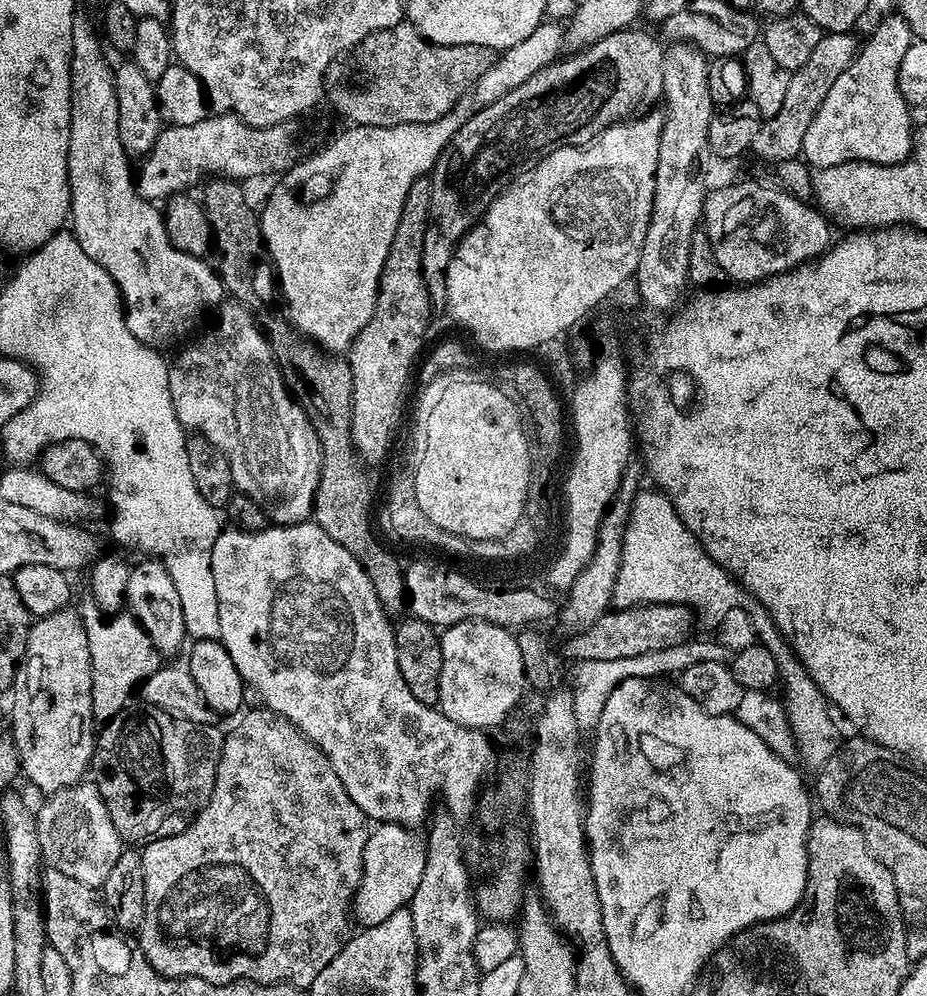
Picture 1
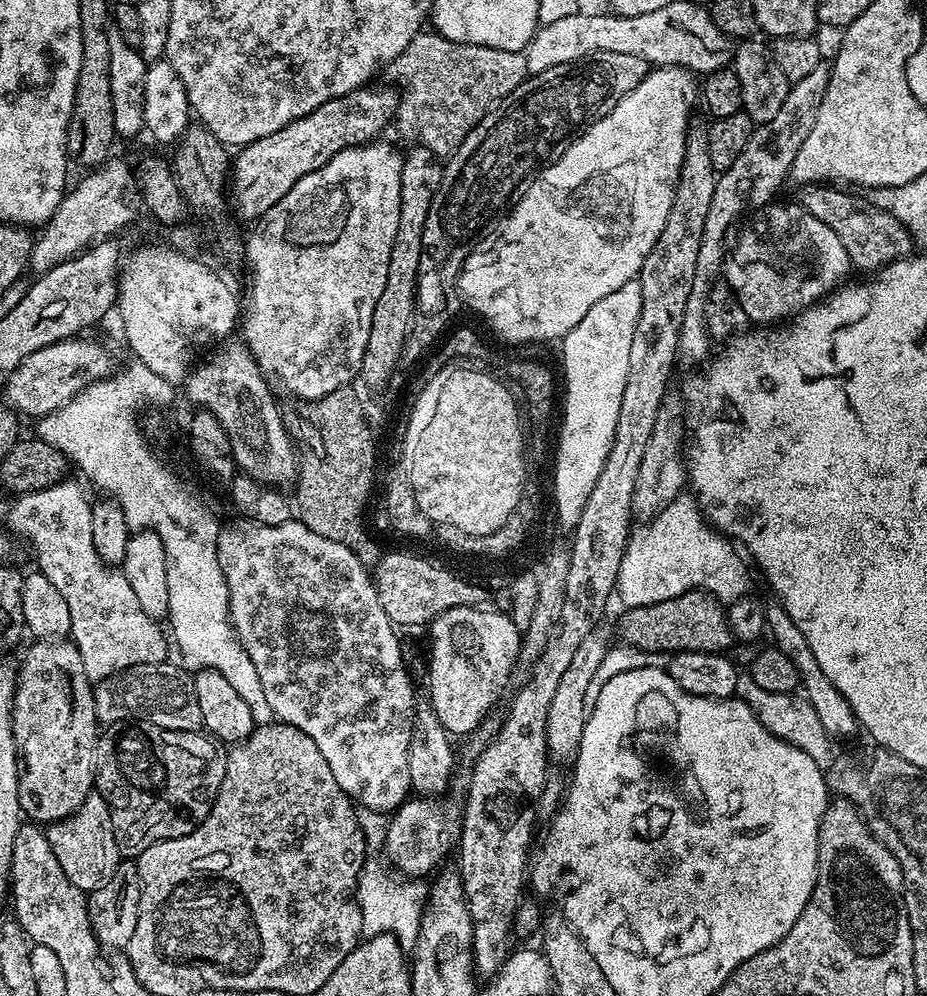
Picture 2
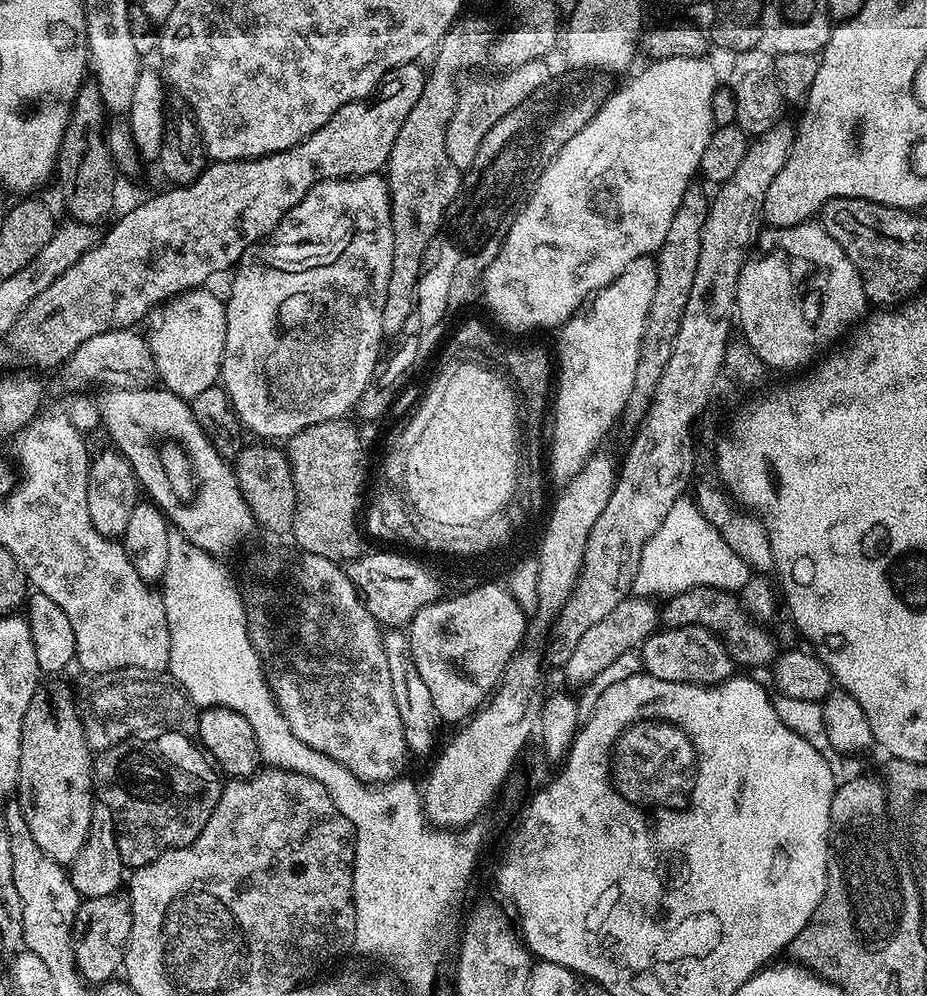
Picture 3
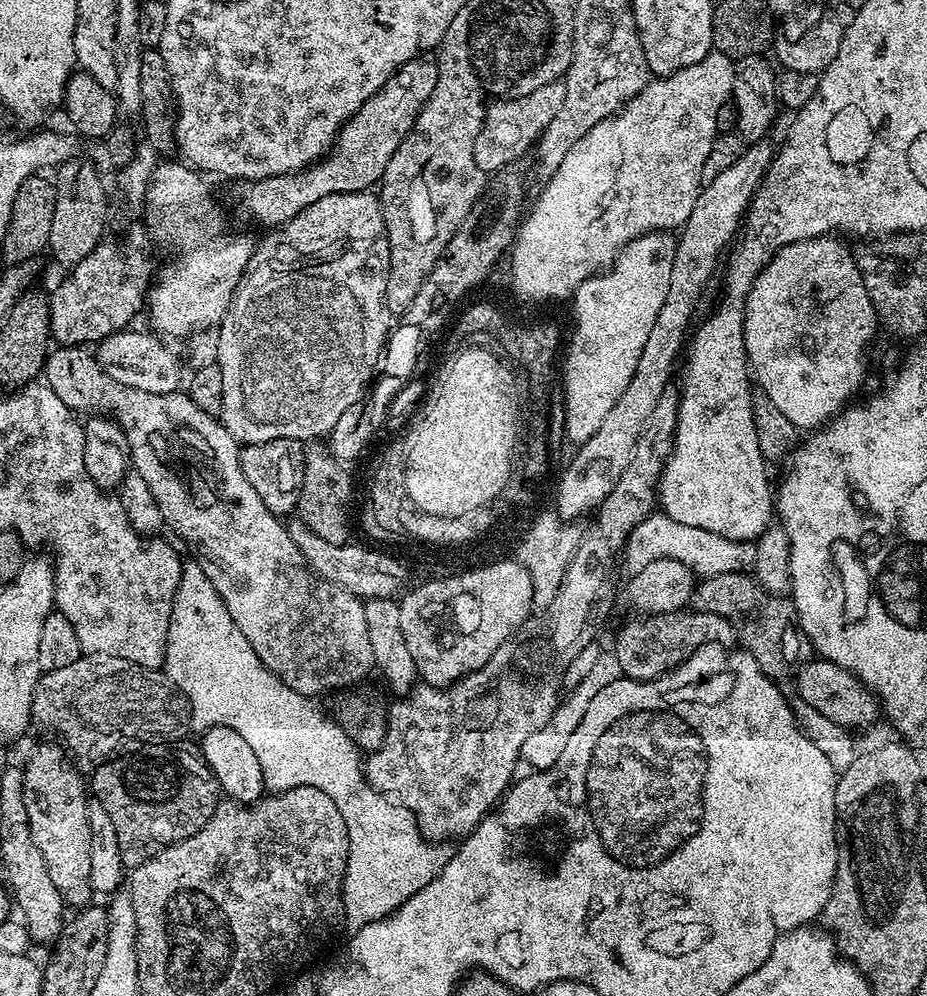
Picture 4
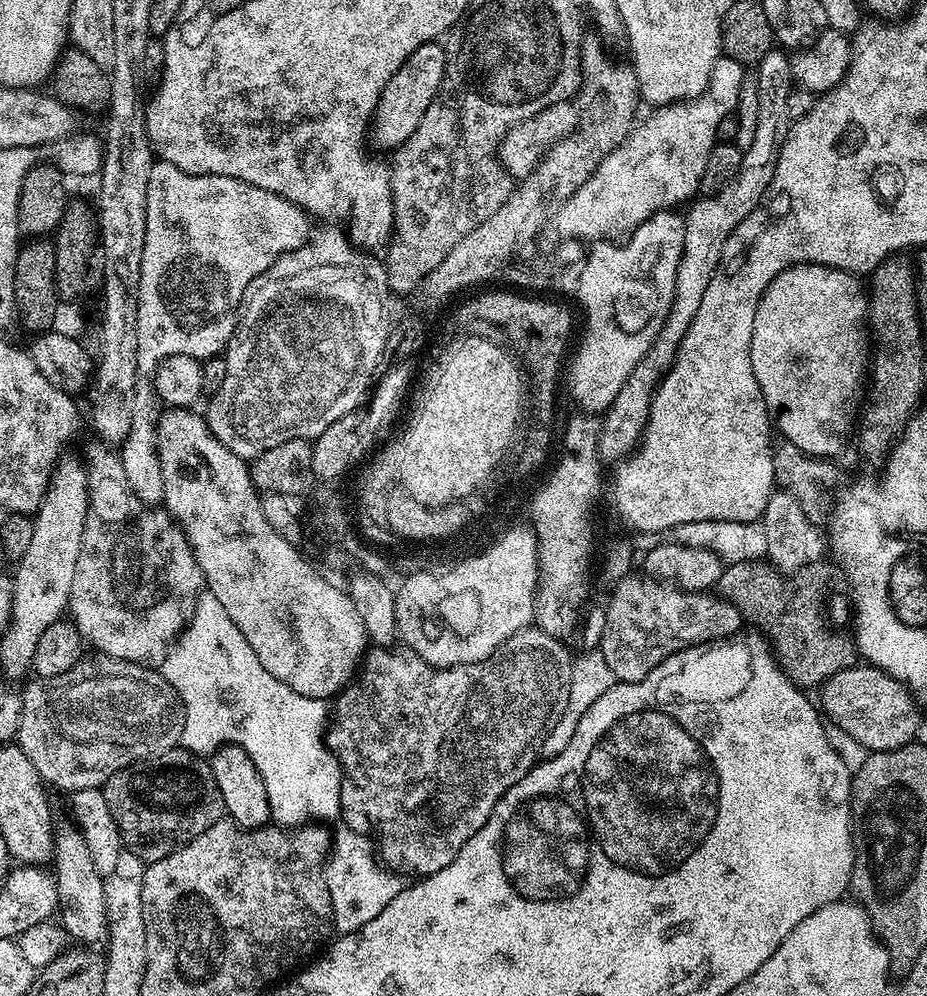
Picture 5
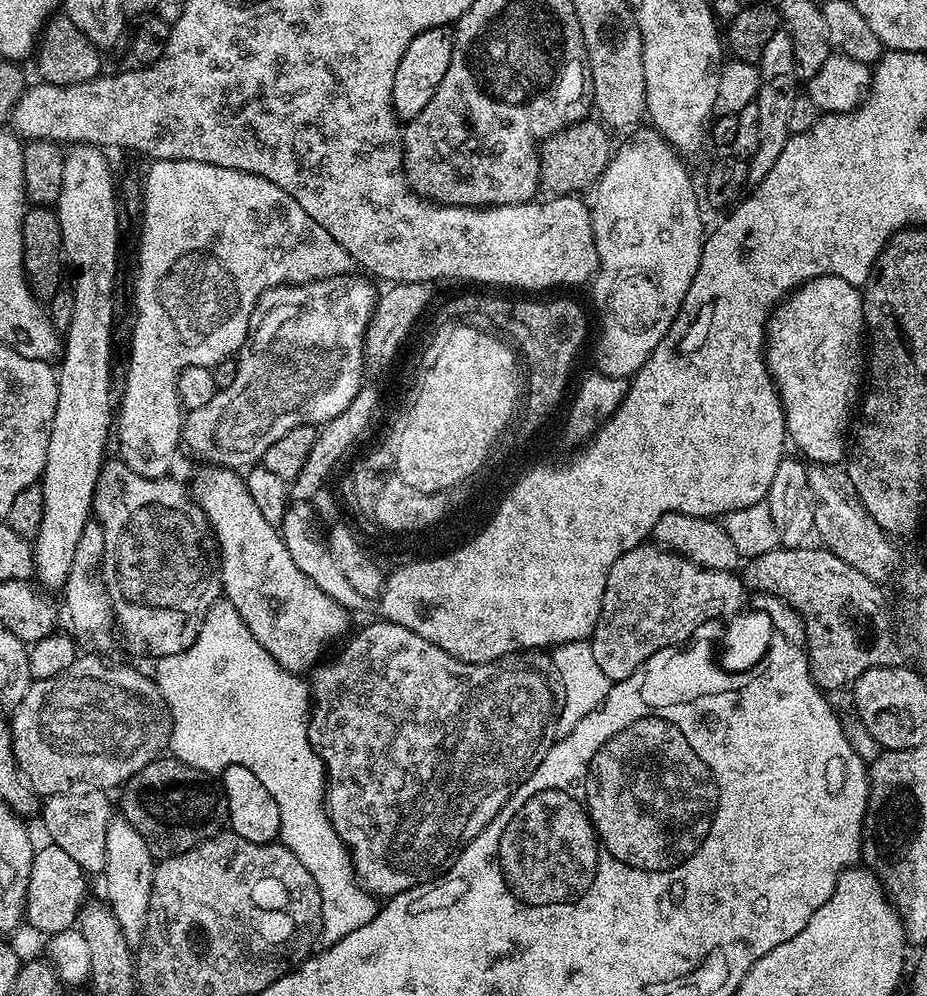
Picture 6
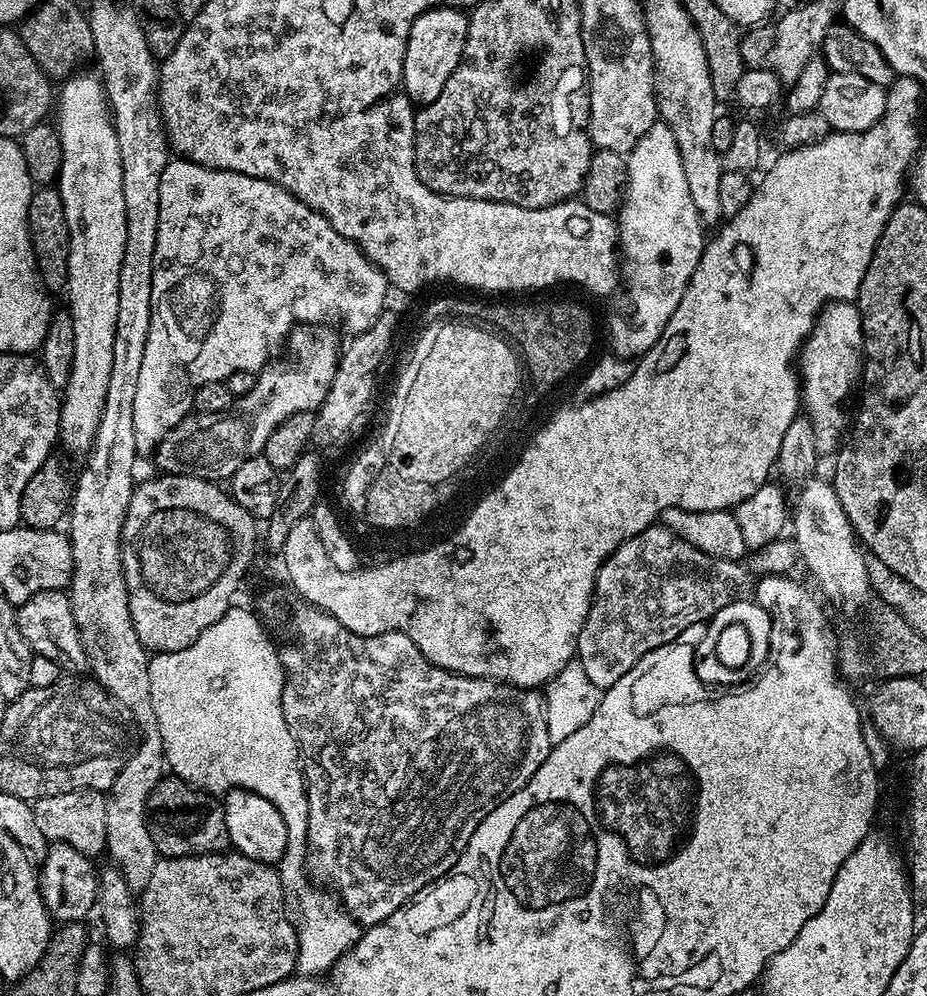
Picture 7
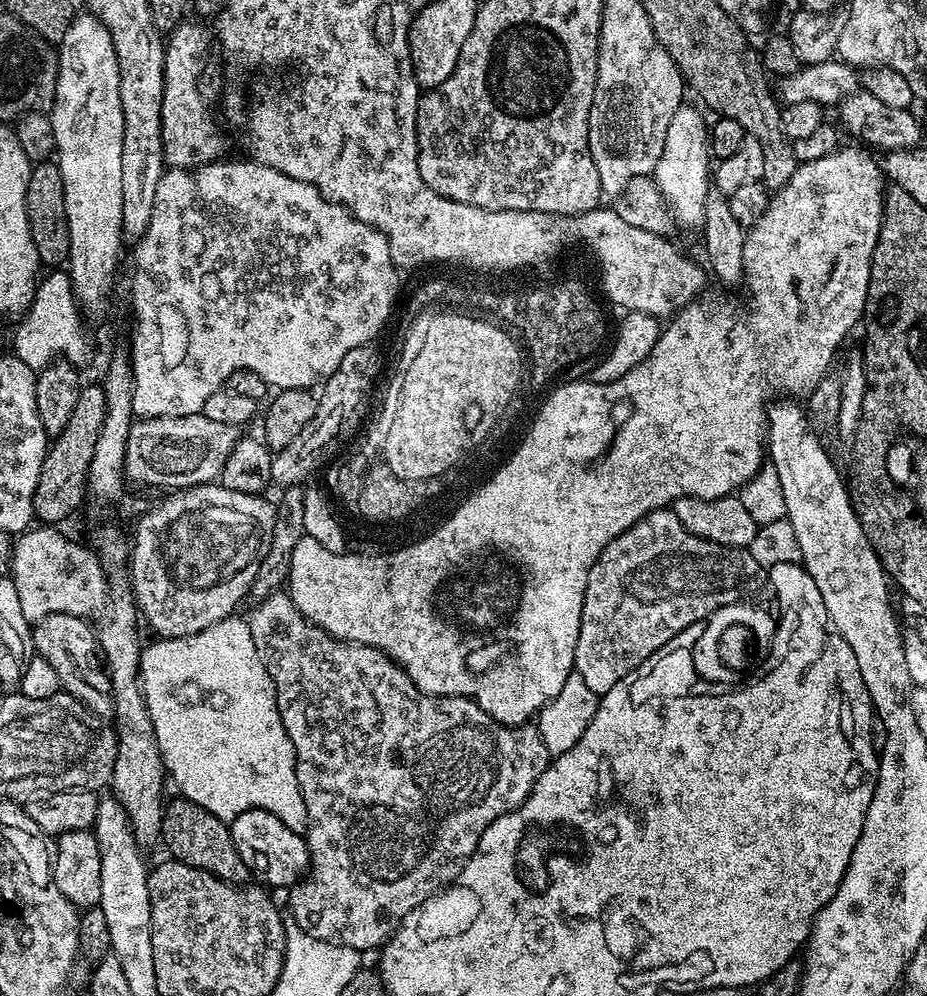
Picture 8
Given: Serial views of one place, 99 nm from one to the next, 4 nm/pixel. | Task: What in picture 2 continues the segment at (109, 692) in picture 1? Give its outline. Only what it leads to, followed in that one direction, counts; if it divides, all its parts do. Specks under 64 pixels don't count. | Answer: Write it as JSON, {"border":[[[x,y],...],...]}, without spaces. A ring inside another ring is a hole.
{"border":[[[65,478],[49,488],[23,493],[17,500],[20,501],[8,512],[7,527],[13,537],[21,536],[28,540],[33,554],[36,555],[35,567],[43,576],[50,578],[55,589],[62,593],[62,598],[66,598],[72,623],[70,639],[82,654],[82,666],[89,680],[99,682],[108,676],[117,676],[127,668],[165,663],[169,659],[168,648],[170,652],[170,640],[165,629],[157,621],[150,619],[146,610],[142,610],[142,605],[138,603],[134,590],[130,590],[130,582],[124,577],[123,571],[104,564],[95,553],[91,538],[92,504],[84,497],[83,490],[72,478]]]}

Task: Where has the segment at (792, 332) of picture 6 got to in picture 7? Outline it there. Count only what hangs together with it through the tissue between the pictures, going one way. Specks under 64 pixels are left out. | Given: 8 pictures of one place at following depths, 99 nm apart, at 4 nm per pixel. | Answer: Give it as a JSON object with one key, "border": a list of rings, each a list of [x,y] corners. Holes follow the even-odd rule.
{"border":[[[846,300],[825,303],[798,357],[798,375],[802,381],[802,404],[814,426],[816,446],[821,453],[835,453],[845,439],[844,403],[852,392],[852,383],[855,380],[857,383],[861,375],[863,363],[864,327],[859,307]]]}

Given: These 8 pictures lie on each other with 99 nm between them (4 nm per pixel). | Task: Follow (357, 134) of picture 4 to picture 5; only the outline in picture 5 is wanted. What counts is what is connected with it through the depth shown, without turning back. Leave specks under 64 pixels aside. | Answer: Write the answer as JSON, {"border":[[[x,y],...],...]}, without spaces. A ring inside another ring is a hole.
{"border":[[[433,42],[418,46],[418,50],[414,50],[406,58],[406,62],[402,62],[400,69],[390,78],[390,82],[386,82],[378,98],[378,106],[372,111],[371,143],[373,140],[380,148],[395,150],[402,146],[402,142],[406,142],[406,138],[410,138],[410,134],[414,134],[414,130],[418,130],[422,114],[426,114],[430,102],[434,102],[440,84],[444,81],[447,57],[445,45]]]}

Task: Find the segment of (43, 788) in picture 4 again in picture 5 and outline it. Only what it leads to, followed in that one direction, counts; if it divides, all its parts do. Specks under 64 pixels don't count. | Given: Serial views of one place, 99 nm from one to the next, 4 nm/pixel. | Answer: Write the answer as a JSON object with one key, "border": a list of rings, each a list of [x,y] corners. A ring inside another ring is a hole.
{"border":[[[69,826],[55,833],[54,836],[54,875],[58,886],[60,907],[58,909],[59,923],[64,925],[64,931],[77,945],[100,946],[108,938],[108,919],[106,918],[106,890],[104,889],[104,877],[98,874],[94,866],[94,858],[90,858],[90,850],[86,847],[86,840],[82,838],[80,829]]]}

